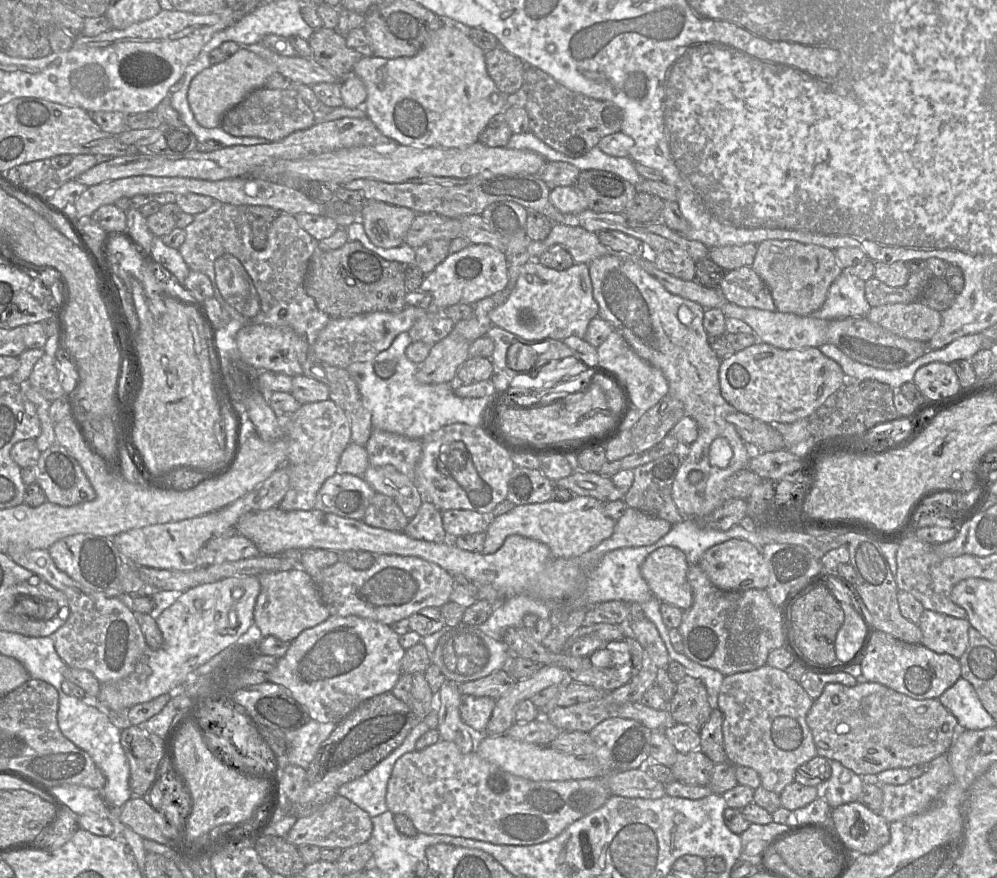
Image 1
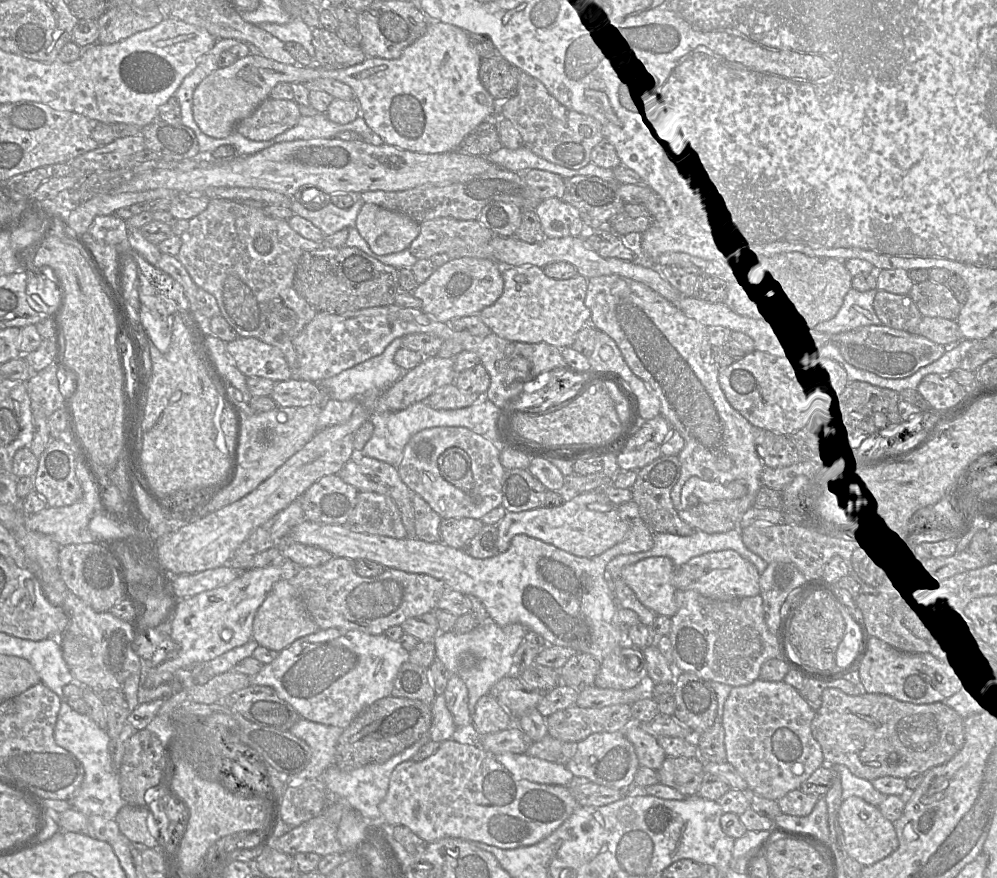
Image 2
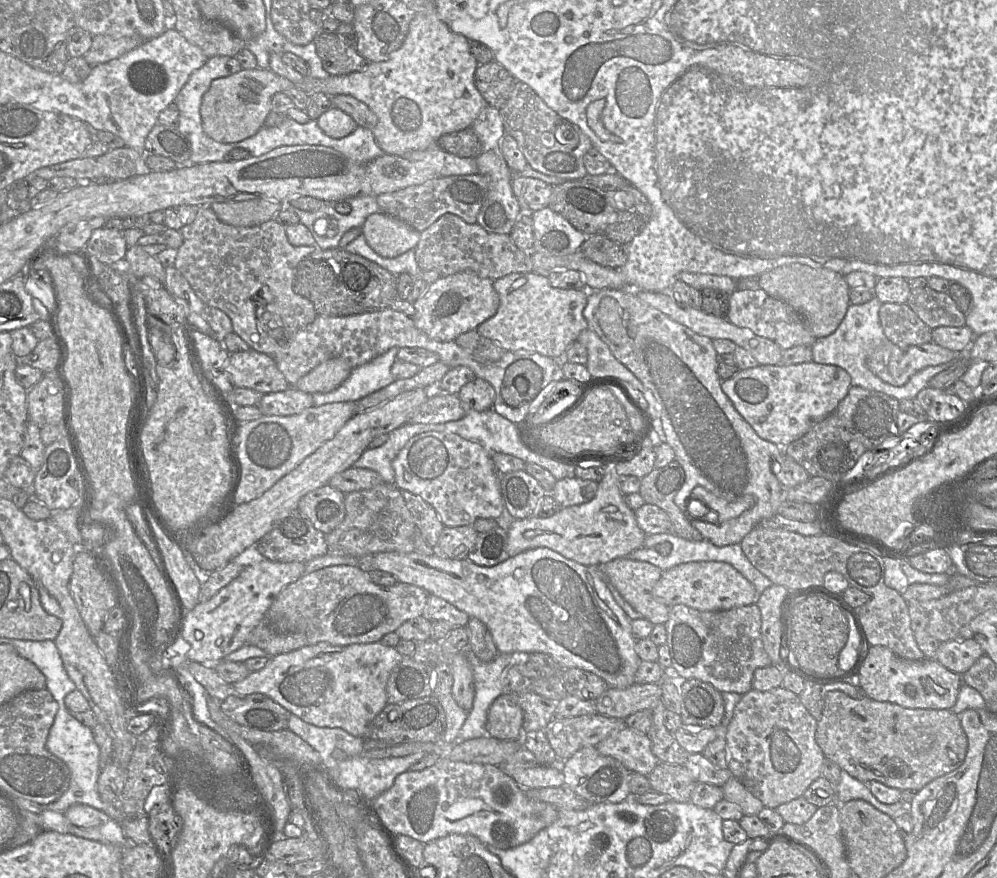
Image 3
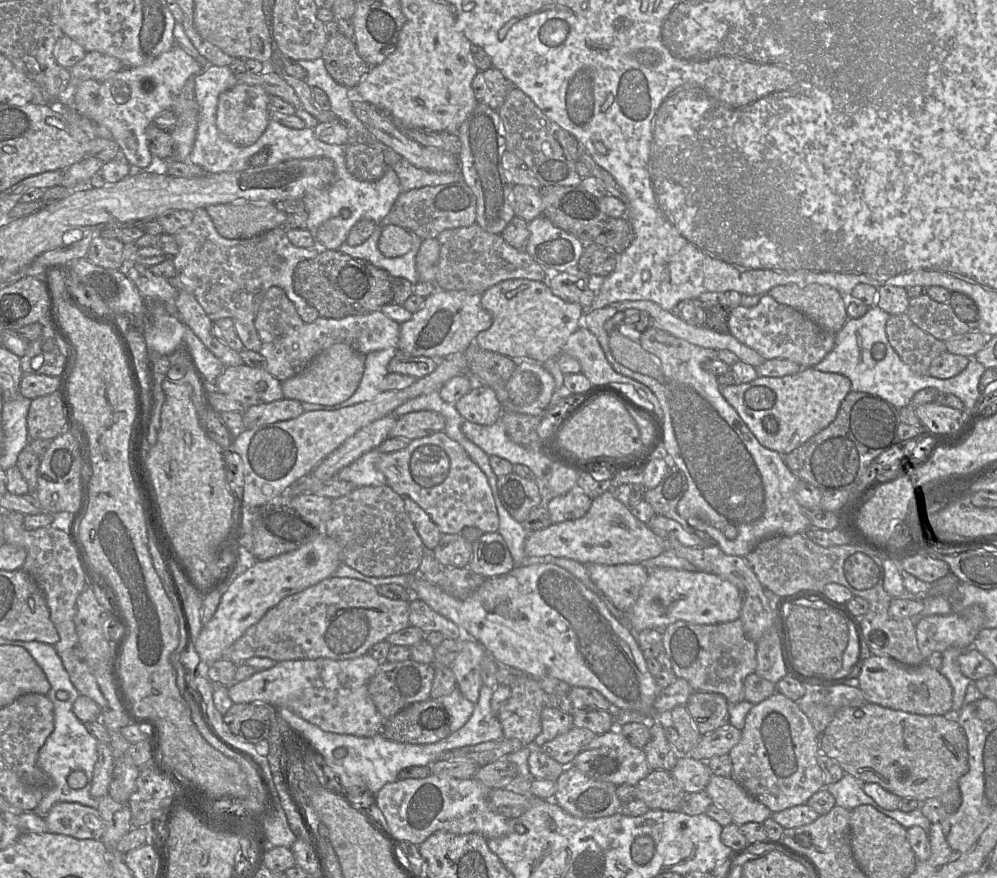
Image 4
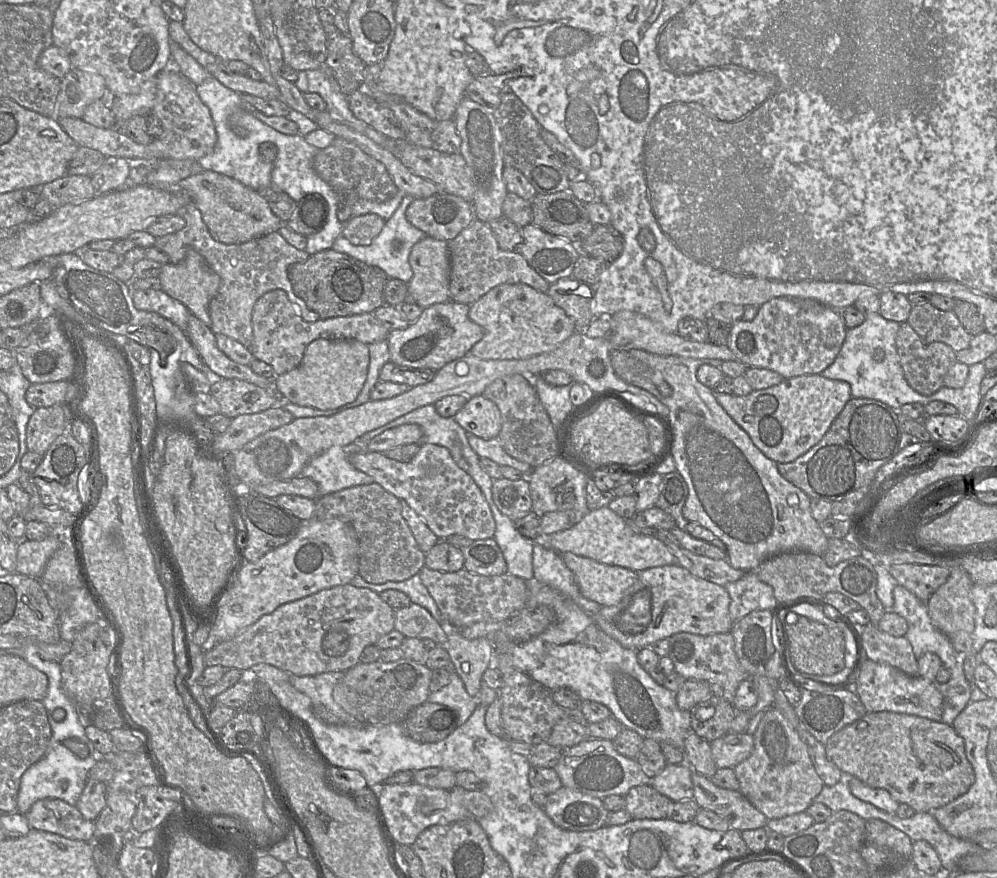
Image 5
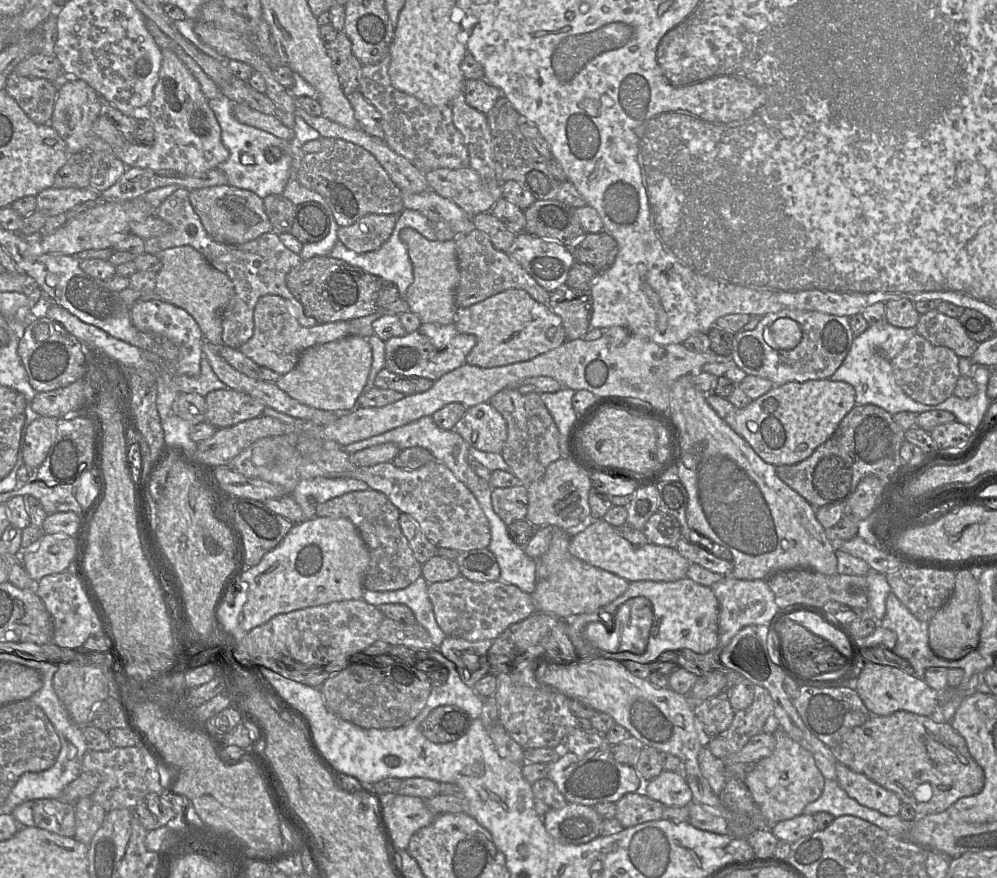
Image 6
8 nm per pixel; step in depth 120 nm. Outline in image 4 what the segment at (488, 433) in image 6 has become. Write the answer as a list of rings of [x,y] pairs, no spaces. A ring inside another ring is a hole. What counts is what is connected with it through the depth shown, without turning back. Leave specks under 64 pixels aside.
[[[488,386],[473,387],[455,406],[465,420],[484,426],[493,425],[503,414],[502,404]]]

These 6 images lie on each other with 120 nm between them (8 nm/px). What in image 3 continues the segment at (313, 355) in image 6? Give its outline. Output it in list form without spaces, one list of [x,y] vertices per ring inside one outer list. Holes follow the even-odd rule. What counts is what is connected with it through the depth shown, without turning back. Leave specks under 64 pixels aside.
[[[345,358],[329,359],[291,386],[309,394],[331,392],[348,379],[353,369],[353,366]]]

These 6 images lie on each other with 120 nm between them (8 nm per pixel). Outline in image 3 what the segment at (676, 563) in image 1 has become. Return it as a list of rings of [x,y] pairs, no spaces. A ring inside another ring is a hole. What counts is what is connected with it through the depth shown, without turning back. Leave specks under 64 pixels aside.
[[[628,557],[614,559],[601,568],[607,581],[643,618],[654,625],[667,622],[671,608],[653,594],[663,573],[661,569]]]

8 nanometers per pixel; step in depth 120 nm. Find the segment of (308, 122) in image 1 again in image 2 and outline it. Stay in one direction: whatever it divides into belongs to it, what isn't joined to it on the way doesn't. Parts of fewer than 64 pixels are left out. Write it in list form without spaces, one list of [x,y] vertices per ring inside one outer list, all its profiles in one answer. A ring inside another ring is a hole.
[[[268,97],[249,117],[236,124],[235,131],[250,140],[270,140],[295,126],[300,117],[299,104],[294,99]]]

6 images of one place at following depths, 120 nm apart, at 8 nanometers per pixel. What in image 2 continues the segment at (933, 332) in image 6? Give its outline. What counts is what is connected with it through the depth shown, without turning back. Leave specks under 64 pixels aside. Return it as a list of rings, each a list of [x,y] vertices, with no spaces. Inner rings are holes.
[[[931,280],[913,283],[908,294],[922,316],[941,317],[956,321],[961,304],[945,283]]]

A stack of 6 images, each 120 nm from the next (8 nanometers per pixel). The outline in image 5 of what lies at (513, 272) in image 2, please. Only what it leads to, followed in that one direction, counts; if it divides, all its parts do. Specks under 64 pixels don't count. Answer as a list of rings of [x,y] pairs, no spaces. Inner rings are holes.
[[[500,284],[469,307],[469,319],[484,329],[483,338],[477,342],[470,354],[484,360],[513,360],[524,359],[557,348],[575,332],[574,320],[555,304],[553,299],[544,292],[523,284]]]

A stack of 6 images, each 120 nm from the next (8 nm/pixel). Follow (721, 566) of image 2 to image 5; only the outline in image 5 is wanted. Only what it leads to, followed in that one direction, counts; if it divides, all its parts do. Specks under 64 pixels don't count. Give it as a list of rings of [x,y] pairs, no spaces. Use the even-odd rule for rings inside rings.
[[[674,564],[638,572],[637,581],[626,591],[618,604],[602,606],[596,614],[590,616],[604,633],[623,647],[638,651],[681,632],[698,635],[731,632],[733,620],[729,613],[730,603],[731,598],[724,586],[699,578],[679,564]]]

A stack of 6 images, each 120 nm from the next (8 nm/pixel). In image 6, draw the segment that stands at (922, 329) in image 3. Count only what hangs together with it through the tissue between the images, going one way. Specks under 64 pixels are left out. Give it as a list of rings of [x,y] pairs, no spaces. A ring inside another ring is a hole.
[[[917,333],[892,360],[892,371],[897,385],[907,396],[922,404],[935,405],[953,395],[960,377],[959,359],[950,348],[934,346]]]

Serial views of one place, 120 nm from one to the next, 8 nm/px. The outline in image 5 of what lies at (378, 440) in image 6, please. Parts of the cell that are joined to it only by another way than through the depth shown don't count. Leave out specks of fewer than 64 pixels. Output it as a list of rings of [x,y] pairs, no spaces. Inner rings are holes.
[[[433,404],[422,406],[417,408],[391,422],[381,426],[375,430],[372,430],[362,437],[358,438],[353,444],[363,444],[367,445],[374,437],[381,434],[385,430],[404,425],[404,424],[417,424],[422,428],[423,437],[422,440],[417,444],[429,443],[447,448],[455,461],[455,463],[469,474],[477,486],[483,493],[489,507],[496,507],[492,498],[492,485],[493,479],[482,469],[480,465],[480,457],[472,449],[468,441],[468,433],[456,422],[454,417],[445,418],[442,417],[436,410]]]

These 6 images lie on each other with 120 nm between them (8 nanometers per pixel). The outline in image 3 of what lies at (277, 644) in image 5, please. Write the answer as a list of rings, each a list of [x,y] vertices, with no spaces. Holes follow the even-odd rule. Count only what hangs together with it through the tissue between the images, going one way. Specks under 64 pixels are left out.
[[[335,565],[325,567],[319,570],[316,570],[311,573],[306,573],[302,577],[300,577],[297,581],[286,586],[273,601],[271,606],[264,619],[250,632],[248,635],[246,644],[258,645],[258,642],[268,642],[271,639],[271,635],[275,633],[301,633],[306,636],[308,641],[308,645],[314,645],[319,642],[328,642],[335,646],[347,646],[350,644],[366,644],[366,643],[375,643],[379,642],[384,635],[394,632],[397,630],[404,622],[414,619],[422,614],[422,611],[426,605],[429,594],[422,588],[407,584],[397,582],[393,586],[385,587],[374,584],[367,572],[362,571],[357,566],[351,565]]]

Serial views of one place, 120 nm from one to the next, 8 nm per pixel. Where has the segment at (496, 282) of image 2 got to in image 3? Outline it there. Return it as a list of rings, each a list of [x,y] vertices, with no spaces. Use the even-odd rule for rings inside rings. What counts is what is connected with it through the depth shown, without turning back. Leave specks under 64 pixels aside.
[[[472,271],[440,277],[414,302],[415,314],[412,318],[416,327],[429,337],[445,342],[455,341],[459,335],[477,329],[499,308],[500,299],[493,284],[494,280],[481,278]]]

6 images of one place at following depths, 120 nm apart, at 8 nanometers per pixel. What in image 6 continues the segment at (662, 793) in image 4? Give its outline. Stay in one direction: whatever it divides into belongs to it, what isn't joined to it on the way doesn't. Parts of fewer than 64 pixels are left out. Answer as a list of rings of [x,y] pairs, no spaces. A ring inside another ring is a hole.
[[[631,792],[616,802],[615,818],[623,828],[662,819],[665,806],[646,794]]]

